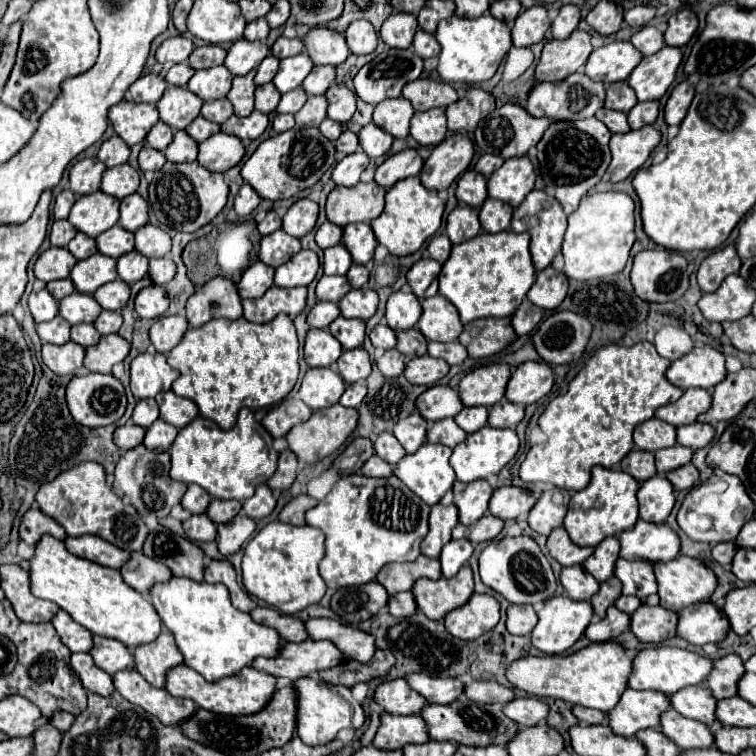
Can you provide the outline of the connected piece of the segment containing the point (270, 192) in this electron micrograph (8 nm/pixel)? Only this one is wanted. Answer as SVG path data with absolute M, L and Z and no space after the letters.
M293 127L285 133L265 139L257 151L241 167L245 183L249 183L263 199L289 199L295 193L313 187L327 169L335 163L333 143L321 135L319 129Z

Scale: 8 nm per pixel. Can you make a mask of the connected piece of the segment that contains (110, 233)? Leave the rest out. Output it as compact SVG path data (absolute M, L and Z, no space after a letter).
M119 225L103 231L95 241L97 241L99 253L109 255L109 257L113 257L113 259L119 259L121 255L133 251L133 247L135 247L135 245L133 245L133 233L121 229Z

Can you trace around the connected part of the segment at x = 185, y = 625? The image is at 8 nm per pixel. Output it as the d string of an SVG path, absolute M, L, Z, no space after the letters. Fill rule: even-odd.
M173 577L169 583L157 583L149 589L149 599L163 625L173 633L185 665L199 671L207 681L233 675L259 655L275 657L281 637L271 627L255 623L249 613L237 611L229 601L229 591L221 583L199 583L185 577Z

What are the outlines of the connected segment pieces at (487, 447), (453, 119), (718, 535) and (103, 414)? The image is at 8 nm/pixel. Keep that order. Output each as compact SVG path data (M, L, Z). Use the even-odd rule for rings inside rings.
M485 427L479 429L477 433L467 435L463 443L459 443L453 449L451 455L451 467L457 473L457 479L463 483L475 481L475 479L485 479L489 475L497 475L519 451L519 437L513 429L495 429L495 427Z
M469 89L467 95L445 109L449 131L467 131L473 133L483 117L495 109L495 97L483 89Z
M719 473L707 479L705 483L695 485L687 493L677 513L677 523L693 541L715 545L719 541L735 541L741 527L753 519L753 511L755 511L755 503L745 493L743 483L735 475Z
M85 373L85 375L73 377L67 385L65 399L73 419L85 427L103 427L103 425L119 421L127 405L125 389L121 381L117 381L113 375L103 375L103 373Z

